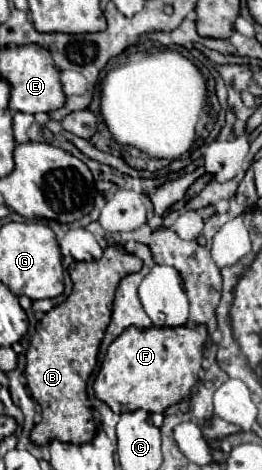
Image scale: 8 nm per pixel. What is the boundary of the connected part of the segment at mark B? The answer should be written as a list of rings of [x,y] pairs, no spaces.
[[[111,245],[105,249],[103,257],[97,261],[89,261],[89,263],[79,263],[75,261],[69,267],[69,275],[73,279],[73,291],[71,295],[65,299],[63,305],[51,309],[49,313],[45,313],[45,317],[41,319],[41,323],[37,325],[37,331],[31,339],[31,345],[27,349],[27,365],[25,365],[25,379],[27,379],[27,387],[33,395],[33,399],[41,405],[41,423],[35,425],[35,429],[31,431],[31,441],[37,445],[45,445],[53,439],[57,441],[65,441],[65,443],[87,443],[91,441],[91,437],[97,433],[97,425],[93,421],[93,413],[91,409],[85,405],[87,401],[87,379],[93,373],[95,365],[97,365],[97,353],[99,353],[99,343],[105,335],[105,329],[109,325],[111,319],[111,305],[113,305],[113,295],[115,289],[119,285],[119,281],[141,269],[141,259],[127,253],[123,247],[119,245]]]

